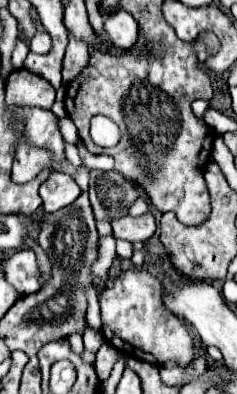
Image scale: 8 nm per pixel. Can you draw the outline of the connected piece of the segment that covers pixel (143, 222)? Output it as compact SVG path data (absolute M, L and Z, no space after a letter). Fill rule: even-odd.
M144 213L140 217L124 215L122 219L112 221L112 229L114 229L116 239L124 239L130 243L136 243L136 241L144 243L154 235L156 223L154 223L152 213Z

